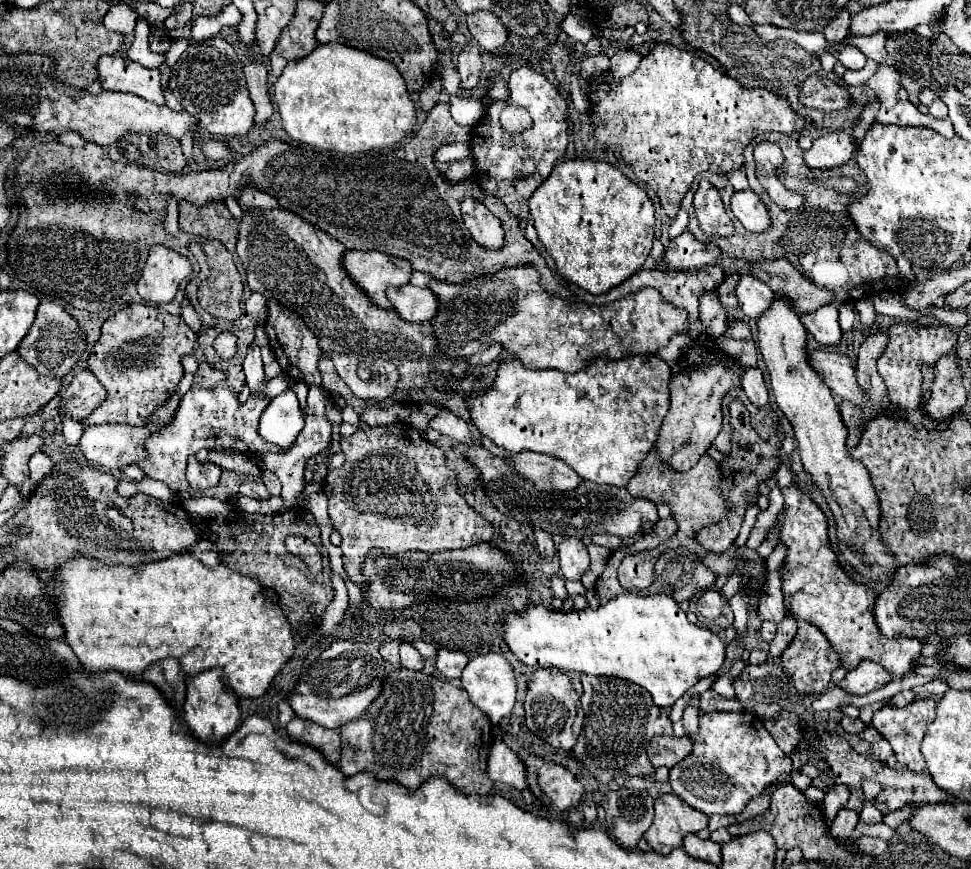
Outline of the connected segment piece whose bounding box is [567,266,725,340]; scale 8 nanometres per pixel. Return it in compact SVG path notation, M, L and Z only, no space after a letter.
M705 266L705 268L693 270L693 272L639 270L633 278L625 280L623 284L615 286L613 290L609 290L607 294L601 294L601 296L593 296L593 294L589 294L589 292L585 292L585 290L573 286L573 284L567 284L567 286L579 296L579 300L583 300L583 302L589 304L589 306L593 306L593 304L607 304L607 302L617 300L619 296L627 296L627 294L633 294L633 292L639 292L639 290L645 288L645 286L653 286L655 290L661 292L661 296L663 296L665 300L669 300L669 304L673 304L673 306L677 306L677 308L683 308L683 310L687 312L687 318L689 318L689 330L687 330L687 334L689 334L693 340L699 340L699 338L705 338L705 336L707 336L707 332L705 332L705 328L703 328L701 320L699 320L699 296L701 296L703 290L715 290L715 288L723 282L723 278L725 278L725 274L723 274L721 266Z

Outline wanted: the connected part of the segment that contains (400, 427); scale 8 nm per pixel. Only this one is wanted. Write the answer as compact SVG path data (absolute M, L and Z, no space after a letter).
M393 422L387 426L357 430L353 436L341 436L339 448L345 454L345 464L327 474L323 492L329 500L331 522L343 536L343 566L355 584L361 586L365 582L361 568L365 558L371 556L373 548L383 556L399 556L407 550L435 554L441 550L467 548L479 542L489 542L493 528L457 494L455 474L445 466L443 450L425 440L409 422Z

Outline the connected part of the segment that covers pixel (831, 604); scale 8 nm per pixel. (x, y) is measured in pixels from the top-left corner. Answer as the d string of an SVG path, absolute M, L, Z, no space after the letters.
M795 486L783 488L781 494L785 498L785 506L775 526L777 544L787 546L781 580L785 604L787 592L791 592L789 612L805 622L815 624L827 636L829 644L833 644L833 650L839 654L841 664L847 670L857 668L861 660L871 660L881 664L891 676L905 676L907 672L913 672L915 666L911 666L911 660L921 654L923 642L911 638L887 640L881 636L873 620L875 594L867 586L855 584L837 564L837 558L827 544L827 518L821 508Z

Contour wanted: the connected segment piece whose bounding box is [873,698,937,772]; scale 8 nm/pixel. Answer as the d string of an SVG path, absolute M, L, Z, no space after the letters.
M917 698L905 708L895 708L895 706L883 706L873 714L873 728L891 744L895 758L901 766L909 768L911 772L923 772L925 770L925 760L921 754L921 740L925 736L925 730L929 722L935 718L935 706L937 702L933 698Z

